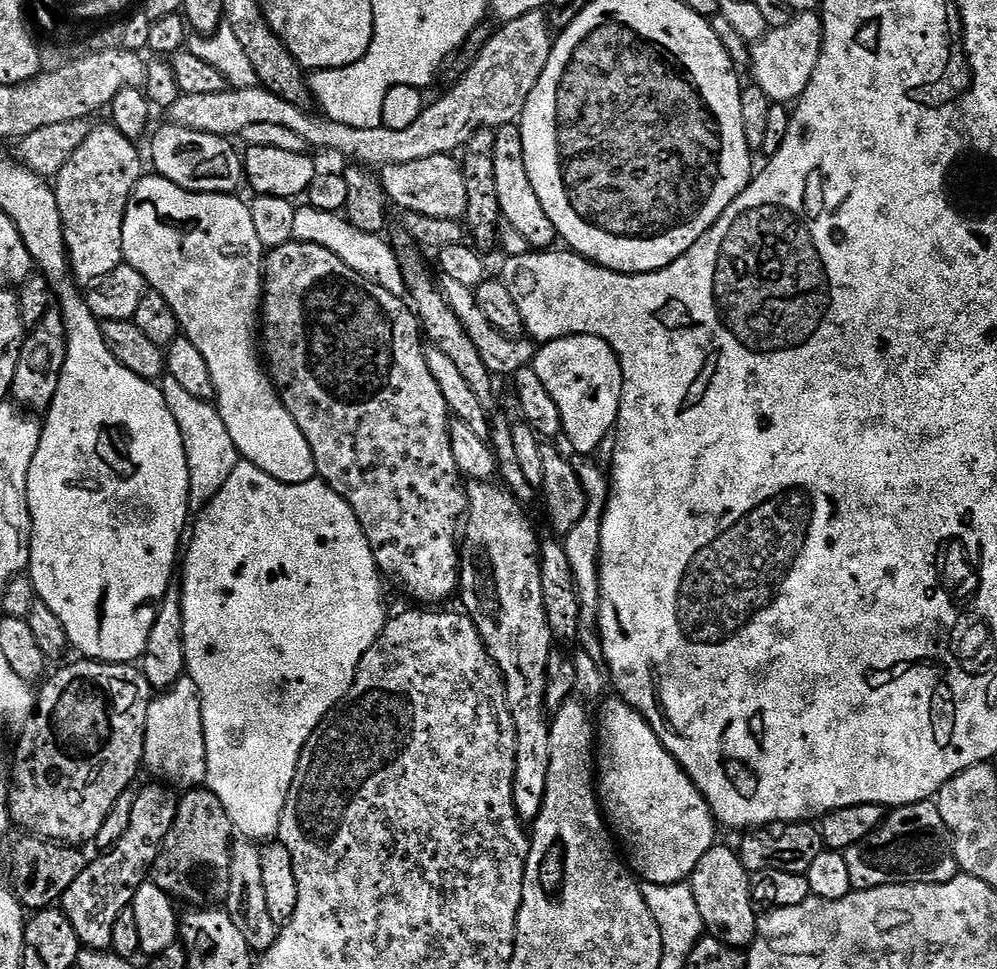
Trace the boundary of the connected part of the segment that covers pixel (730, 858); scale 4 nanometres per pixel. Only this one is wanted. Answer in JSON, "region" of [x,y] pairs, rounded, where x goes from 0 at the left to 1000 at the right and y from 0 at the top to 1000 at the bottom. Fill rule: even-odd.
{"region":[[[722,874],[713,875],[694,899],[692,915],[700,931],[700,939],[704,943],[707,955],[717,960],[723,967],[734,968],[730,966],[738,966],[742,961],[757,963],[760,941],[757,941],[759,938],[755,936],[756,930],[752,924],[752,901],[744,894],[741,882],[735,876],[733,879],[730,875]],[[737,941],[743,941],[746,950],[730,949]]]}

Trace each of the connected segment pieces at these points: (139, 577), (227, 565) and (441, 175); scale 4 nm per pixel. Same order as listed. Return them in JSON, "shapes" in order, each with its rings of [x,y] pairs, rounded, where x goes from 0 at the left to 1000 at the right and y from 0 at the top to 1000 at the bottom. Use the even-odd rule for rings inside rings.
{"shapes":[[[[73,337],[68,344],[68,353],[70,356],[68,368],[60,387],[58,402],[52,412],[52,418],[46,423],[46,428],[43,430],[38,464],[30,477],[26,497],[28,529],[32,536],[32,556],[28,559],[30,576],[26,594],[32,598],[32,607],[40,614],[37,615],[39,622],[50,625],[50,630],[54,630],[58,642],[62,642],[62,646],[66,650],[69,666],[75,672],[77,669],[81,678],[89,681],[101,681],[107,685],[132,685],[139,682],[144,676],[146,663],[150,658],[150,650],[156,641],[156,628],[174,602],[173,589],[176,586],[178,589],[179,575],[183,570],[183,557],[181,561],[181,553],[177,550],[184,547],[185,530],[187,531],[187,521],[183,518],[183,506],[180,506],[175,497],[160,499],[160,491],[166,490],[168,487],[170,490],[171,480],[179,469],[179,458],[177,454],[173,454],[170,455],[170,458],[140,458],[135,462],[131,458],[132,449],[135,446],[140,450],[155,448],[156,441],[160,438],[160,425],[162,427],[165,424],[164,410],[156,402],[140,406],[144,396],[132,385],[135,383],[131,379],[121,376],[114,363],[111,363],[106,356],[99,355],[96,351],[84,351],[82,340]],[[116,396],[120,396],[120,406],[117,407],[116,413],[112,413],[111,405],[115,402]],[[140,487],[148,487],[144,491],[145,496],[140,495]]],[[[241,477],[235,481],[234,488],[196,537],[193,558],[190,561],[188,558],[187,569],[183,574],[183,630],[185,676],[201,713],[201,737],[205,740],[207,752],[207,813],[216,819],[219,828],[223,828],[234,856],[242,864],[254,869],[269,869],[281,858],[281,841],[287,832],[287,824],[291,819],[291,811],[295,807],[297,792],[307,766],[313,761],[317,750],[349,715],[351,708],[357,703],[357,692],[361,690],[367,671],[371,671],[371,667],[375,667],[375,663],[385,652],[387,635],[385,636],[385,615],[381,612],[383,591],[377,584],[377,577],[355,526],[351,526],[349,519],[320,493],[302,499],[285,499],[271,489],[259,485],[259,481]]],[[[452,160],[423,163],[423,167],[407,167],[406,169],[388,169],[380,174],[379,181],[387,196],[390,207],[410,221],[428,223],[444,229],[455,229],[469,218],[467,213],[467,188],[465,174],[457,169]]]]}

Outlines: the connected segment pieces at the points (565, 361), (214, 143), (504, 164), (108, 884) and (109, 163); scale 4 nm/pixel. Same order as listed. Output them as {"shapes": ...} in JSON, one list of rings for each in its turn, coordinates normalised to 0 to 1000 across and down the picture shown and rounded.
{"shapes":[[[[569,347],[563,351],[551,351],[549,353],[543,354],[541,358],[537,360],[537,372],[534,373],[533,379],[539,384],[540,390],[544,392],[545,398],[551,404],[552,411],[559,416],[560,423],[563,424],[563,436],[565,438],[564,446],[568,451],[570,449],[570,454],[574,457],[575,467],[581,469],[583,471],[594,471],[597,467],[597,462],[605,456],[606,453],[611,453],[612,447],[617,443],[618,432],[620,431],[620,423],[622,422],[622,408],[624,407],[624,398],[626,397],[626,391],[622,385],[622,370],[618,368],[618,363],[611,355],[607,353],[604,349],[599,347]]],[[[169,126],[165,132],[156,136],[152,144],[152,169],[155,181],[165,182],[180,194],[189,198],[223,198],[233,200],[238,197],[241,186],[246,185],[247,179],[243,168],[242,158],[233,154],[234,146],[224,140],[207,138],[199,134],[181,132]]],[[[521,127],[509,128],[498,135],[495,151],[495,182],[499,192],[499,208],[505,230],[511,231],[530,251],[527,253],[531,257],[553,257],[557,253],[554,251],[559,251],[560,248],[558,235],[552,229],[548,217],[544,217],[544,208],[540,208],[540,200],[536,200],[536,192],[532,192]]],[[[160,807],[152,808],[156,809],[148,809],[137,816],[134,837],[126,861],[115,874],[101,880],[96,888],[90,888],[82,902],[78,902],[78,906],[70,912],[70,917],[63,924],[60,930],[61,938],[72,950],[99,948],[99,954],[107,957],[117,944],[129,936],[135,921],[147,907],[165,864],[173,856],[180,830],[178,820],[168,810]]],[[[115,130],[93,131],[88,141],[70,159],[66,171],[54,184],[54,197],[64,234],[63,255],[68,256],[72,272],[80,281],[104,277],[105,282],[121,276],[123,226],[112,227],[112,218],[119,216],[136,194],[142,181],[137,150],[127,144]]]]}

